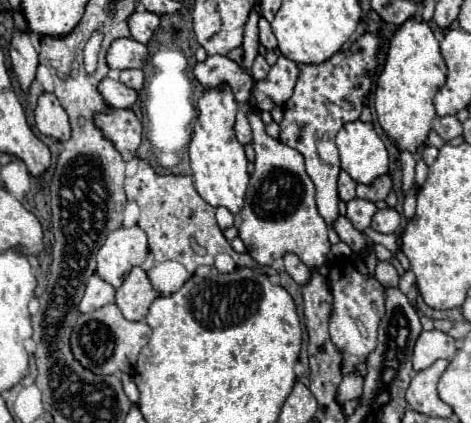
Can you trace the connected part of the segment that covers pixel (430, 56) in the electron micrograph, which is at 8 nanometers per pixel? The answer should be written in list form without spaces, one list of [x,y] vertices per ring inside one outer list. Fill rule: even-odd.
[[[409,18],[389,40],[387,58],[375,84],[375,110],[383,130],[397,142],[399,150],[413,152],[427,140],[431,120],[435,118],[433,96],[445,84],[445,62],[439,54],[439,42],[427,22]]]

